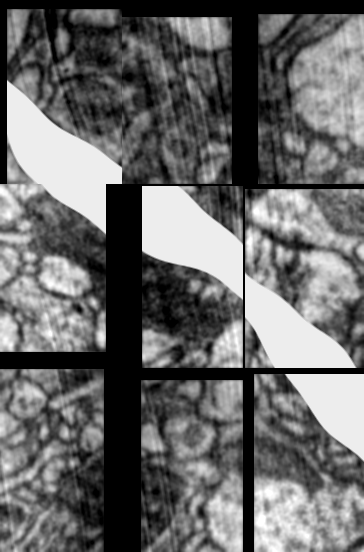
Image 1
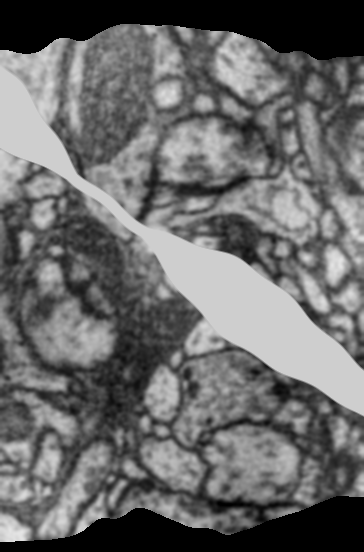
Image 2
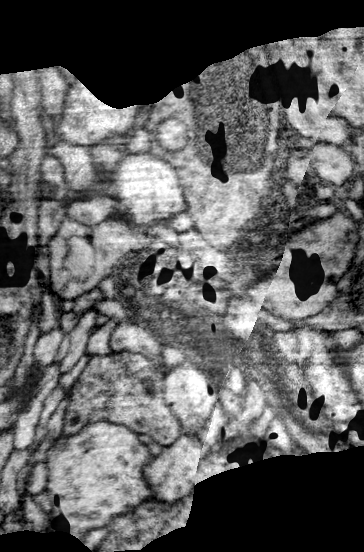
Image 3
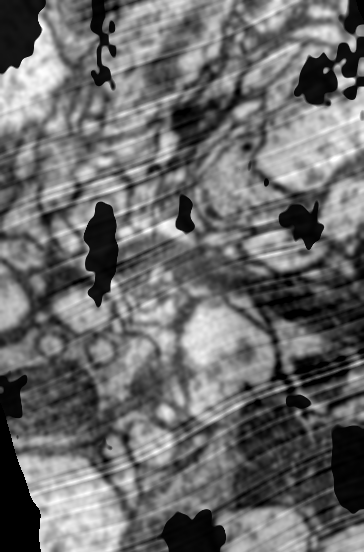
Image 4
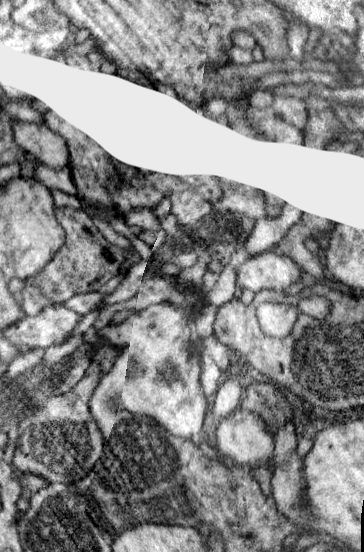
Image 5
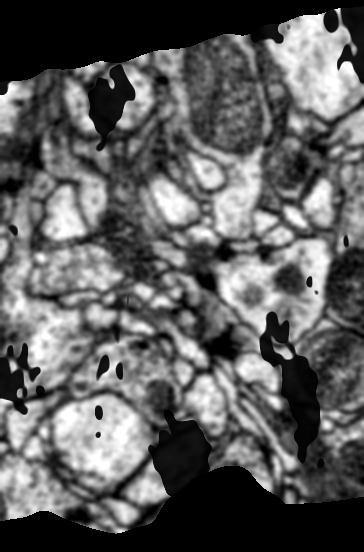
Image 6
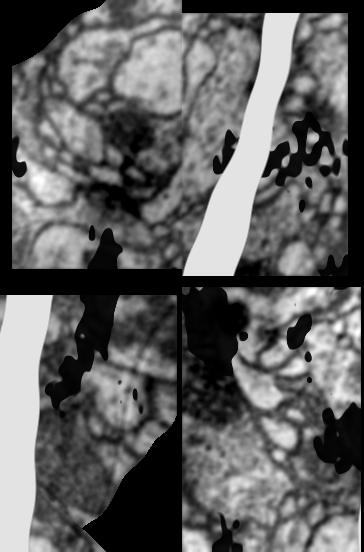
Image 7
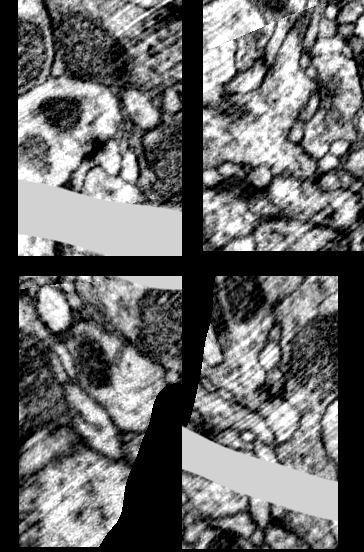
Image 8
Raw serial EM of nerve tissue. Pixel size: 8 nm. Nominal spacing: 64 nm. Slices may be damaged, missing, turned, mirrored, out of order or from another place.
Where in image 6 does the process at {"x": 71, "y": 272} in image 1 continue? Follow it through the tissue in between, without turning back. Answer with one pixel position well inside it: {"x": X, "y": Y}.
{"x": 206, "y": 399}

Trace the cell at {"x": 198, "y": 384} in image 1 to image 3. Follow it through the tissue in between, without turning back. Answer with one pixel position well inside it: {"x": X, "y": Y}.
{"x": 115, "y": 309}

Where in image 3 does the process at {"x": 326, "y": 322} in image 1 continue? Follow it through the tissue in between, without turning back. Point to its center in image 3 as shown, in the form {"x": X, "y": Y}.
{"x": 146, "y": 191}

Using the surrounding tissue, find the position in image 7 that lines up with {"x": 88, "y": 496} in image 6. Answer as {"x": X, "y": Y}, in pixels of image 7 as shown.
{"x": 141, "y": 16}

